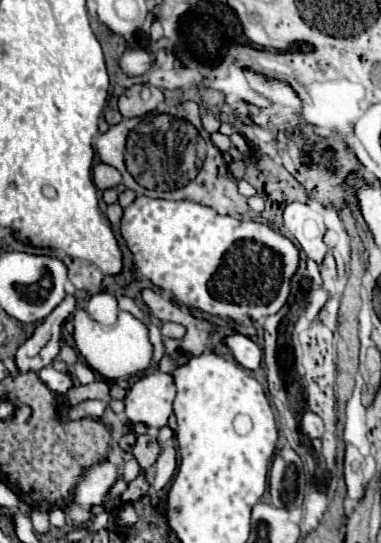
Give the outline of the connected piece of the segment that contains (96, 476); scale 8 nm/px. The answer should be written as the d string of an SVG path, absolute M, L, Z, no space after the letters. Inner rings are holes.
M102 461L92 465L84 471L82 483L76 485L74 503L82 507L96 507L104 503L104 495L112 487L112 483L118 479L118 469L110 461Z

